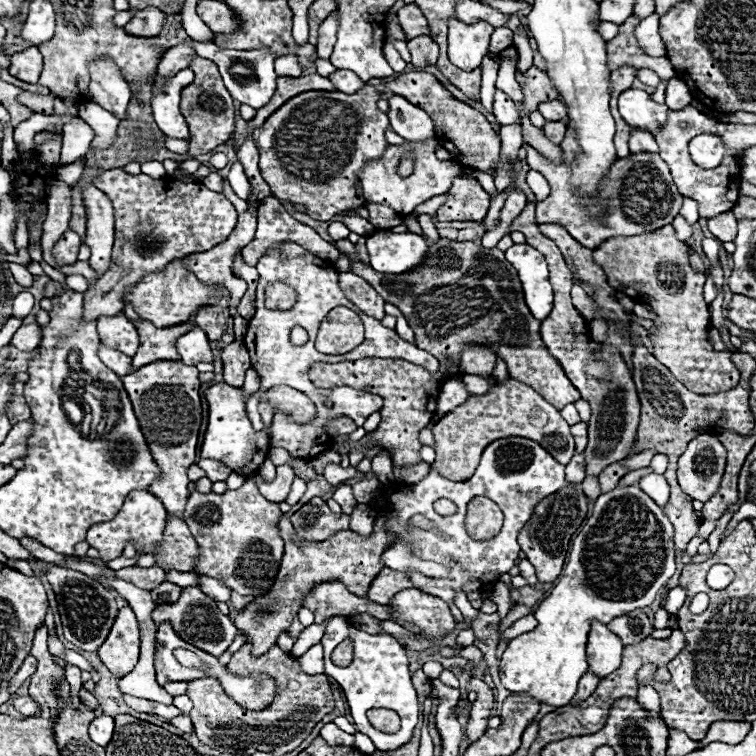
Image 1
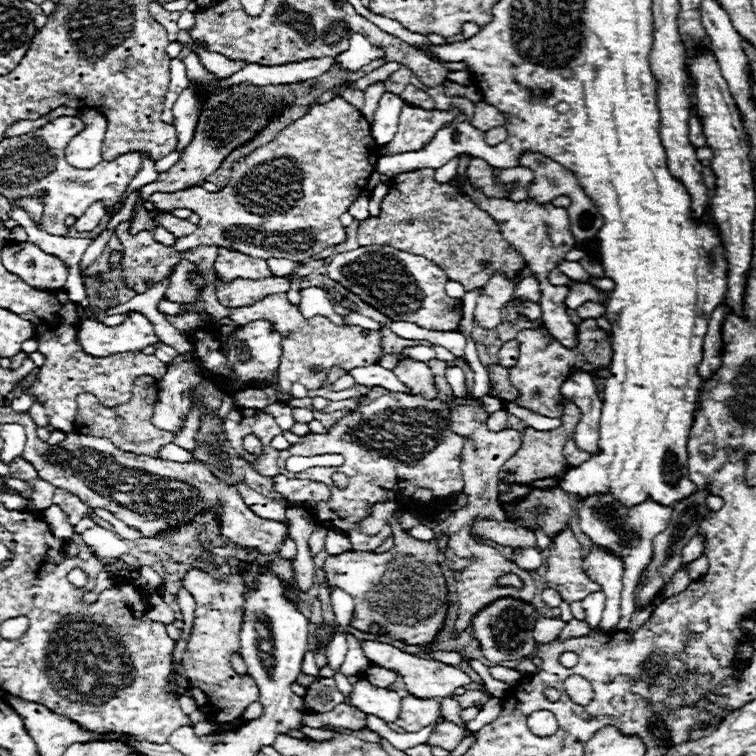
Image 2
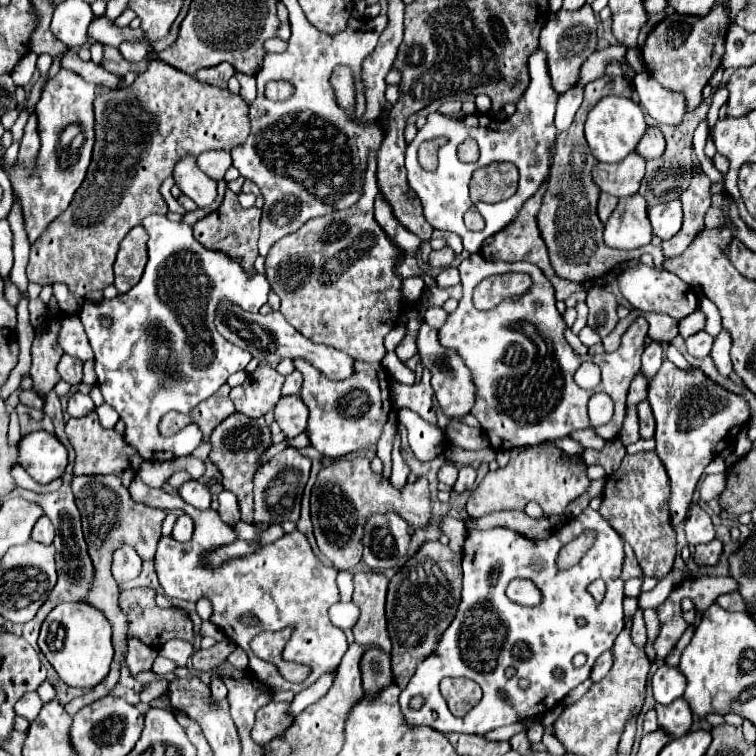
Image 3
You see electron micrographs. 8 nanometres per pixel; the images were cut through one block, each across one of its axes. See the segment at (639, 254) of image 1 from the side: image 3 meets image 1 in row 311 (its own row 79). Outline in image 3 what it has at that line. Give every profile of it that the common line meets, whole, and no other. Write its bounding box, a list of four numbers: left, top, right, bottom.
[642,4,730,112]

